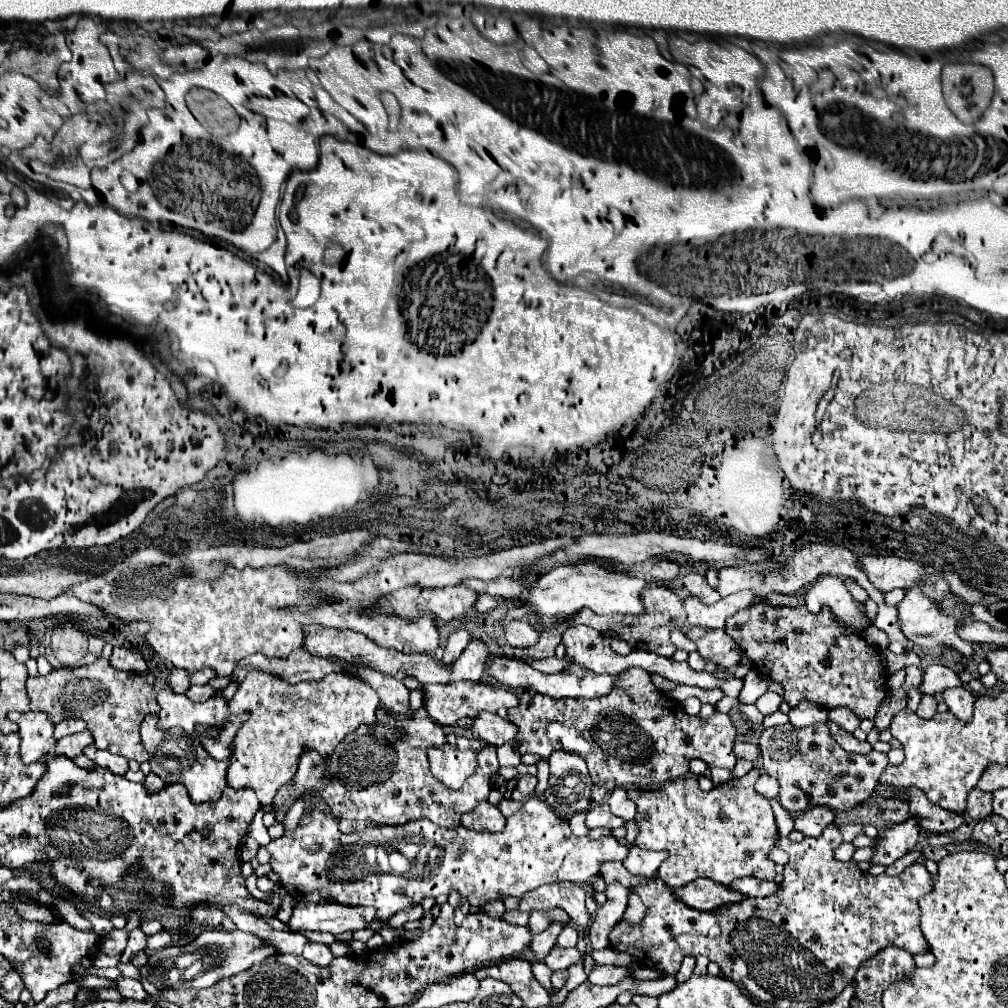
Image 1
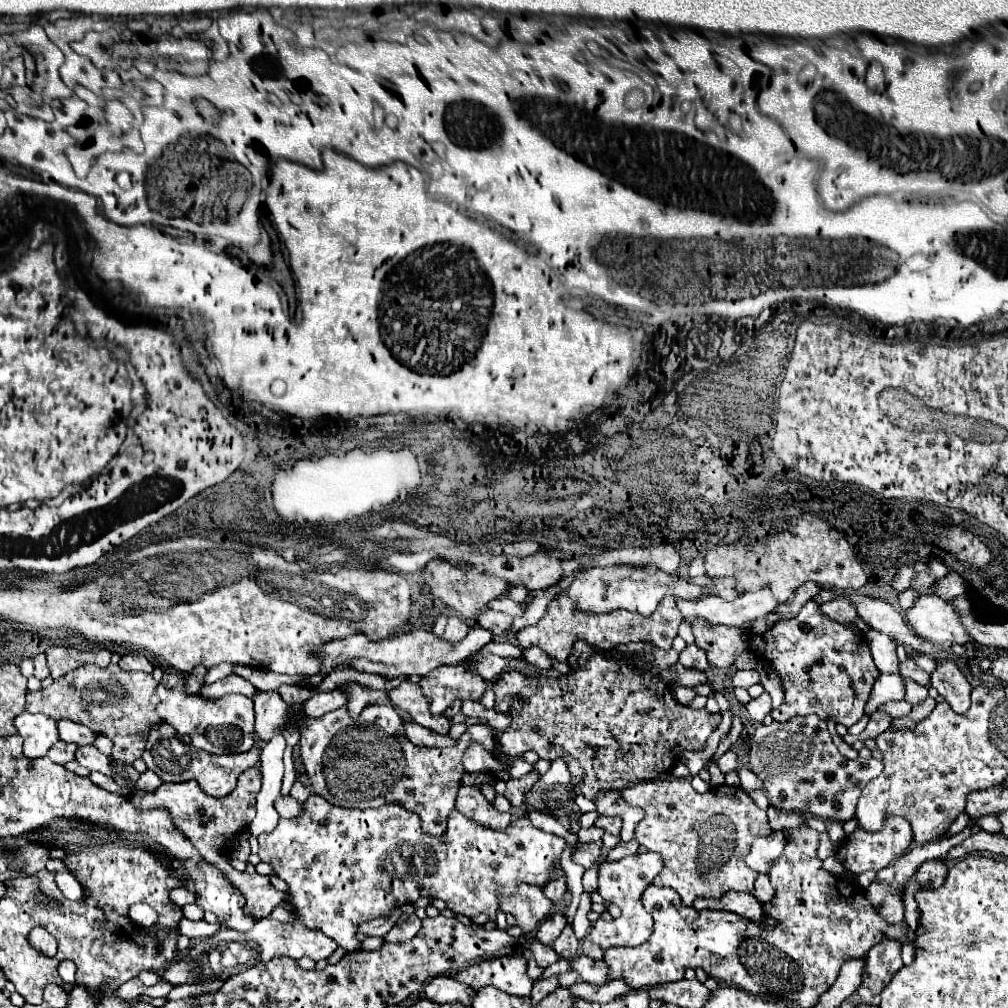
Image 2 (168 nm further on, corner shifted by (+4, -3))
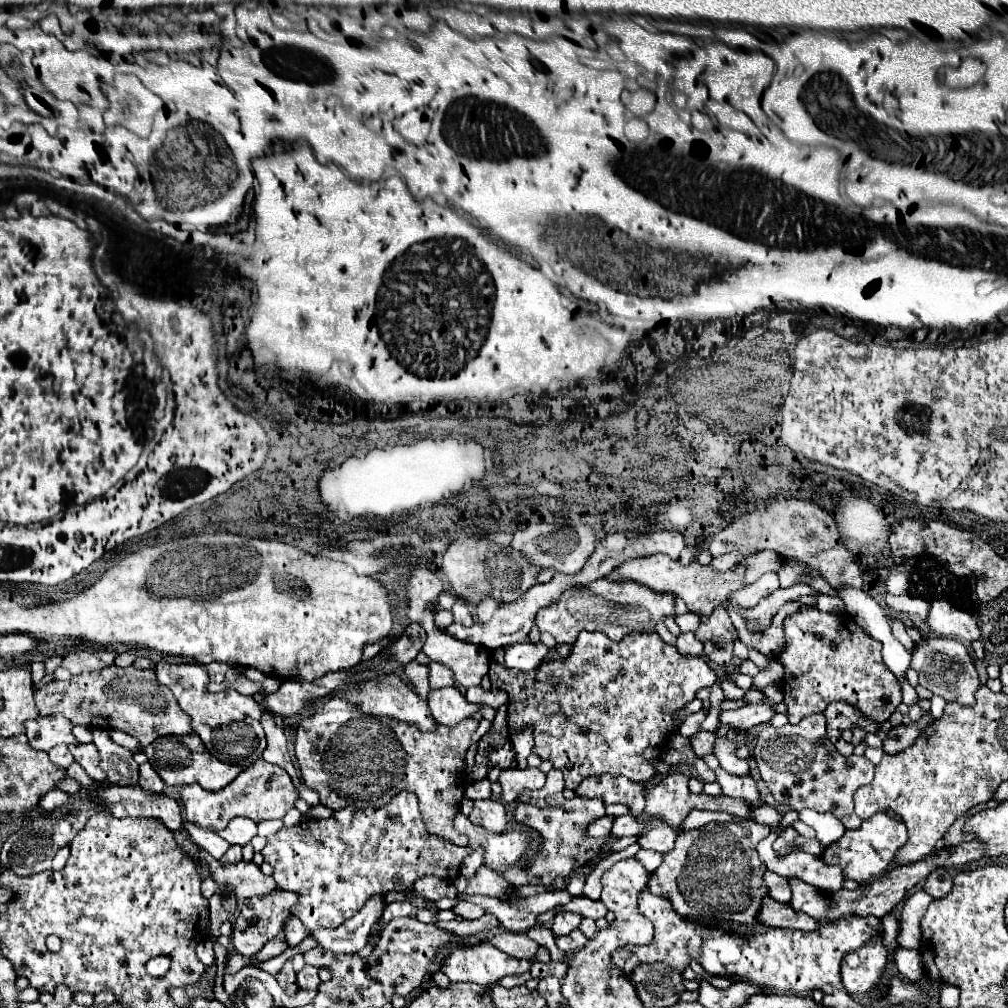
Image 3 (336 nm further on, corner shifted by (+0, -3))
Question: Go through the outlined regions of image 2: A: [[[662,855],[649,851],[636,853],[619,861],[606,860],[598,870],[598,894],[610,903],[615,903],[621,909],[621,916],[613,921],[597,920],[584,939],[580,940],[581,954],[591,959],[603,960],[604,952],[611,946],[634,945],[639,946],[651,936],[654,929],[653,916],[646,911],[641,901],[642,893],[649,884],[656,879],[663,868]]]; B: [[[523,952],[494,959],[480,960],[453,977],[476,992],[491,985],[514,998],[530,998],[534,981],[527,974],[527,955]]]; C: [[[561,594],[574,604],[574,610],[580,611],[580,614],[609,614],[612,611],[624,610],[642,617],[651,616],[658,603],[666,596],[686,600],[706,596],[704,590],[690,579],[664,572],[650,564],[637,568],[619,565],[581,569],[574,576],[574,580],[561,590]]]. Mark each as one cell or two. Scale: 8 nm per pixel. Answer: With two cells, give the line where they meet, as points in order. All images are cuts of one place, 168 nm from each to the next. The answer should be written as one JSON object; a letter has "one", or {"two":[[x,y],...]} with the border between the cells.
{"A":"one","B":"one","C":"one"}

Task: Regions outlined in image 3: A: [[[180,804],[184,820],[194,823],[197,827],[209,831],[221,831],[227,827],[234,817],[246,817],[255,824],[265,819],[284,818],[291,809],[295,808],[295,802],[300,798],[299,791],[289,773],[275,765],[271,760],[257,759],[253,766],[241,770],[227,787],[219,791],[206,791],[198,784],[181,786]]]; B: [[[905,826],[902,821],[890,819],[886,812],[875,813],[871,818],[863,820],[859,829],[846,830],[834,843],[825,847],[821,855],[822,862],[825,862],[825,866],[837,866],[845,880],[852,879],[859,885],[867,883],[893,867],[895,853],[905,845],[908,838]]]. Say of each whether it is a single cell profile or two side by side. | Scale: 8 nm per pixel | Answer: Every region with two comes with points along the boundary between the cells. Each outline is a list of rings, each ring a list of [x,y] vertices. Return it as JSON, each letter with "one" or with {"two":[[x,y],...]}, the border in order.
{"A":"one","B":"one"}

